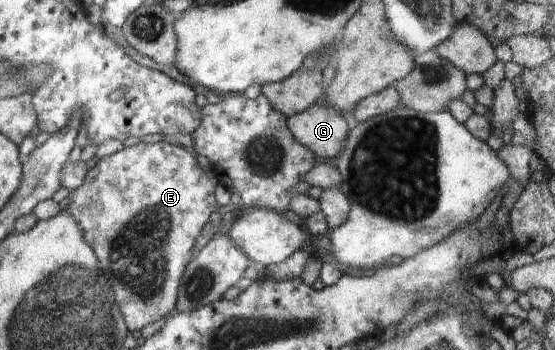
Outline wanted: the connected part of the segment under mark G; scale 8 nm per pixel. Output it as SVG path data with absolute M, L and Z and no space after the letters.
M322 102L312 104L303 112L287 116L287 124L288 129L297 141L304 147L311 149L319 161L331 162L330 159L336 160L339 153L346 147L344 143L346 143L347 135L349 134L346 120L344 120L342 113L330 105Z

